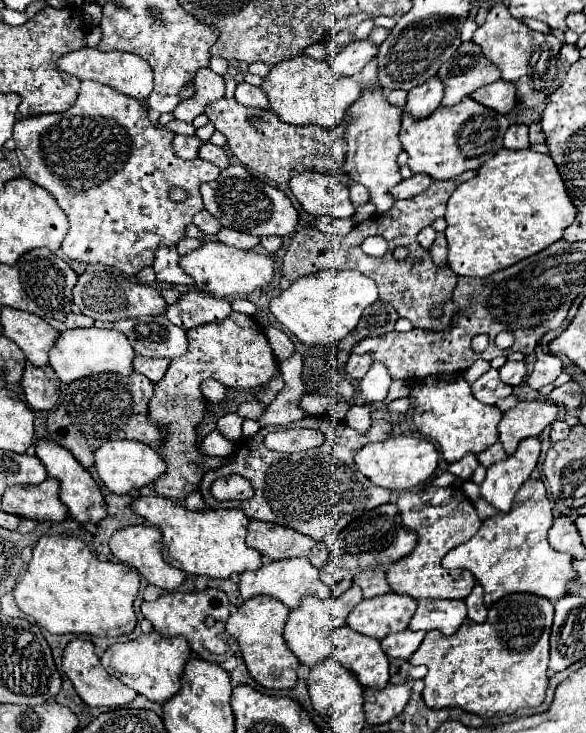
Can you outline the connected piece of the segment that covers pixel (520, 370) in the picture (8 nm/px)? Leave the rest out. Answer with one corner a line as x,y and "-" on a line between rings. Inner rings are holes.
505,362
505,366
499,368
499,378
509,386
519,386
525,376
527,376
525,362

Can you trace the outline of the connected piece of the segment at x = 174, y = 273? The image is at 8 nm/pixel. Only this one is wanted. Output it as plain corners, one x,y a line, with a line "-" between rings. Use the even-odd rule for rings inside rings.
161,248
157,250
157,258
153,262
153,270
157,274
157,280
169,282
169,284
185,284
193,286
193,278
179,266
179,254
177,248

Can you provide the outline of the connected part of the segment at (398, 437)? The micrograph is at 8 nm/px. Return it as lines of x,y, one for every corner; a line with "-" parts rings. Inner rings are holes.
393,434
383,442
367,444
355,454
355,464
363,476
367,476
373,484
387,490
411,490
415,486
425,484
437,468
437,450
425,438
415,438
407,434

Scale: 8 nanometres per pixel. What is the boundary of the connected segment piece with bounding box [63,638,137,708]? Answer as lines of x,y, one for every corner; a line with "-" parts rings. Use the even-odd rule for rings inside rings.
75,638
67,644
65,652
63,652
63,672
67,674
67,678
71,680
75,692
79,694
79,698
87,704
87,706
103,706
103,708
123,708
129,702
135,700
137,692
127,688
121,680
111,678
111,674
105,672
105,668
101,666
99,658
93,652
93,644
89,640
83,638

